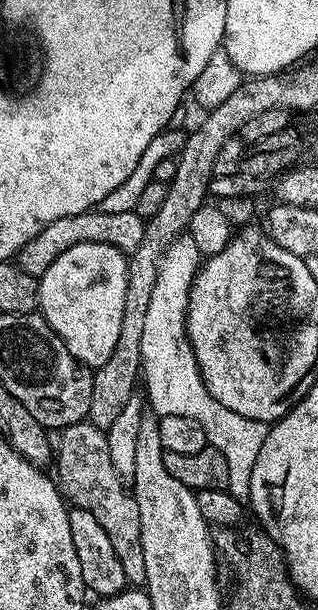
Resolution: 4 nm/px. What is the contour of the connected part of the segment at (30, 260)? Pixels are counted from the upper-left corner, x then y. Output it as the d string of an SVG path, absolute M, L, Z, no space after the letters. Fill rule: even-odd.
M95 208L82 214L71 215L67 218L52 222L42 232L36 235L18 254L18 263L25 272L34 277L41 277L53 260L66 250L84 243L100 243L111 245L124 255L132 255L141 245L144 237L145 221L133 210L116 210L110 212L107 208Z

